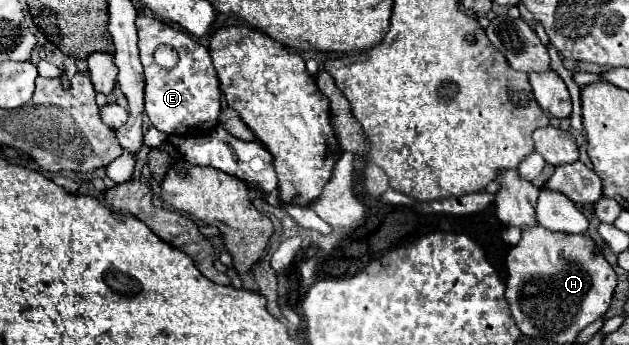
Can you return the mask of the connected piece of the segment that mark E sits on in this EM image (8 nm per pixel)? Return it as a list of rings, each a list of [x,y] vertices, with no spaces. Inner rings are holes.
[[[138,16],[136,28],[138,28],[140,60],[146,76],[144,110],[150,122],[164,134],[180,134],[180,136],[204,130],[204,126],[214,128],[218,124],[220,114],[220,82],[208,50],[202,44],[194,42],[188,34],[160,22],[154,16]],[[160,44],[168,44],[174,50],[178,50],[180,60],[172,70],[164,70],[154,62],[152,54]]]

